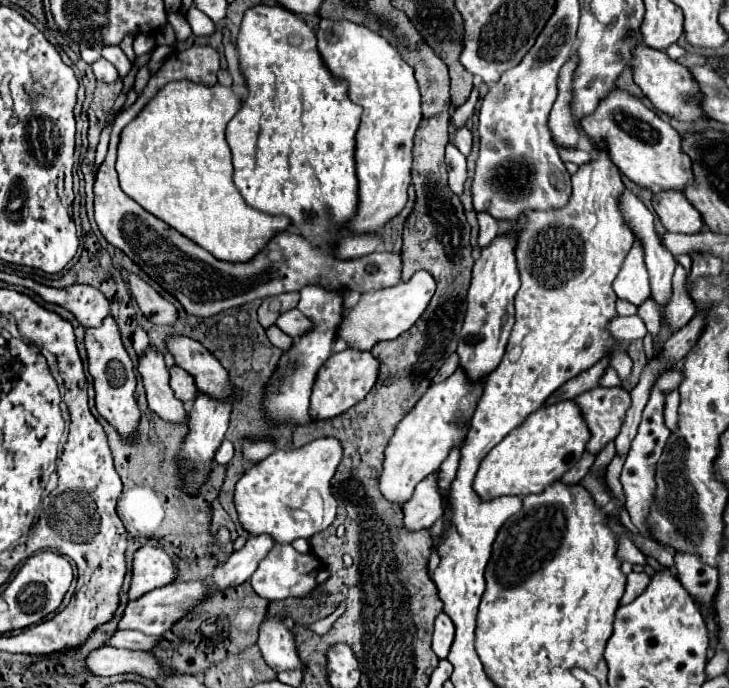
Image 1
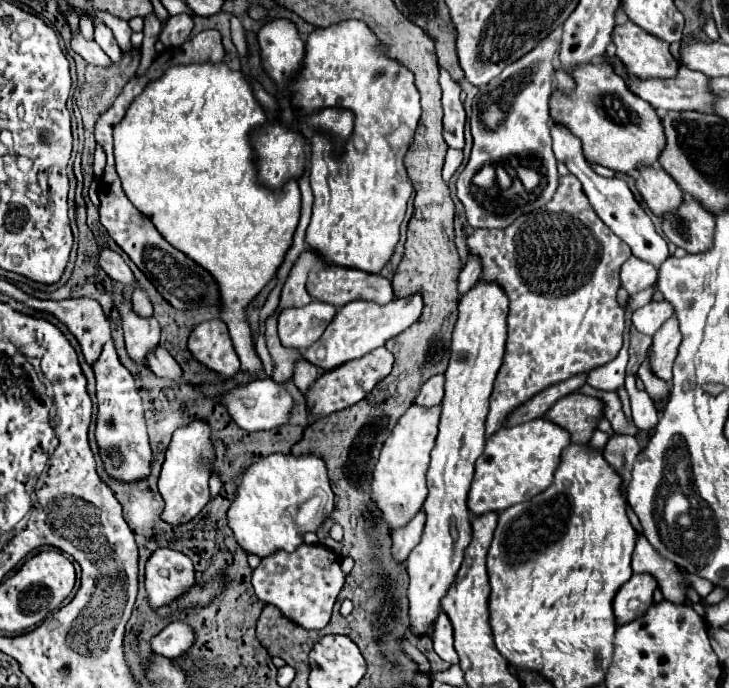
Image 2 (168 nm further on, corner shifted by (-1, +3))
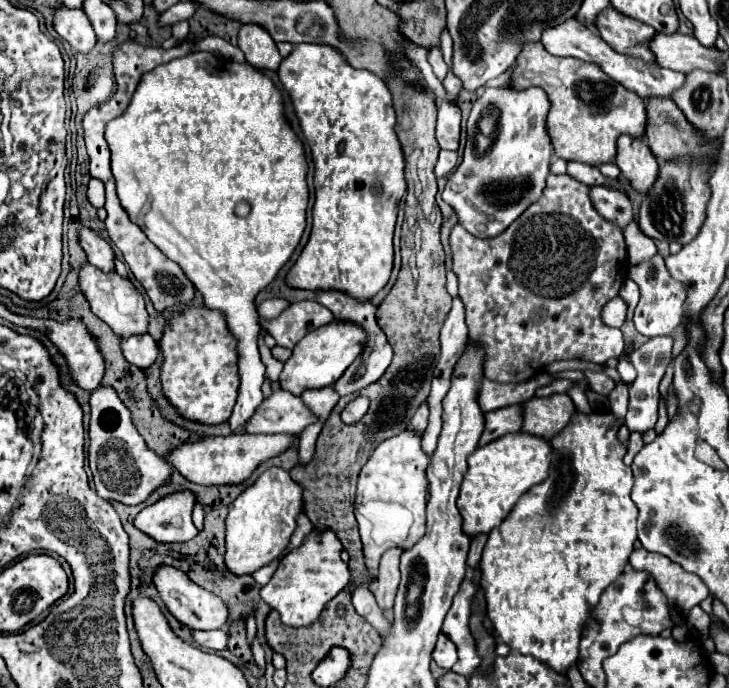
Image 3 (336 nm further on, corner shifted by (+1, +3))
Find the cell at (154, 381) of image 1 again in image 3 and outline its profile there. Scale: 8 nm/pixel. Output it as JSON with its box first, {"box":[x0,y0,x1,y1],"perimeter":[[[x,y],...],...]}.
{"box":[80,263,150,337],"perimeter":[[[86,263],[82,267],[82,271],[80,271],[80,289],[84,291],[92,311],[100,319],[104,319],[118,337],[132,337],[136,333],[138,335],[148,333],[150,315],[146,311],[144,297],[140,295],[140,291],[128,279],[122,279],[116,271],[114,273],[102,273],[100,269],[96,269],[90,263]]]}

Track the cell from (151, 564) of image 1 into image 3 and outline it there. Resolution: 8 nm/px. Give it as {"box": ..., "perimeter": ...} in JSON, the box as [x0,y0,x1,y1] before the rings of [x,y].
{"box":[152,565,226,629],"perimeter":[[[160,565],[156,569],[156,575],[152,577],[160,599],[164,601],[164,605],[168,607],[168,611],[184,625],[188,625],[190,629],[220,629],[226,623],[226,605],[224,601],[220,601],[216,595],[208,593],[206,589],[200,589],[200,585],[194,585],[194,581],[190,581],[190,577],[172,567],[172,565]]]}

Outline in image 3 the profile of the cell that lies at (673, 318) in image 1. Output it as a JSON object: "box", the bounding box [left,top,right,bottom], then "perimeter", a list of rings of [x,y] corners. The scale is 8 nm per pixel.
{"box":[626,335,674,433],"perimeter":[[[672,335],[652,337],[640,349],[636,349],[634,353],[628,355],[628,359],[632,361],[632,365],[638,371],[636,381],[630,385],[630,407],[628,407],[628,415],[626,415],[626,427],[630,431],[644,433],[644,431],[652,429],[656,419],[658,419],[658,385],[660,385],[660,381],[664,377],[666,367],[672,361],[672,345],[674,345]]]}

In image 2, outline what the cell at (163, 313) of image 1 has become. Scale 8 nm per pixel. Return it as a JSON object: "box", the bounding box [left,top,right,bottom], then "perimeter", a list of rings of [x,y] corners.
{"box":[98,247,136,287],"perimeter":[[[108,247],[100,249],[100,261],[98,263],[104,269],[104,273],[108,277],[112,277],[116,283],[122,283],[122,285],[128,285],[128,287],[136,285],[130,267],[126,265],[126,261],[116,251],[112,251]]]}

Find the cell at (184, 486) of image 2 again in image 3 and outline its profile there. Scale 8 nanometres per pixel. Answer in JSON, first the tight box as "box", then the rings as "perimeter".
{"box":[134,491,198,543],"perimeter":[[[172,491],[158,499],[154,505],[140,511],[134,525],[160,543],[190,541],[198,529],[192,521],[192,509],[196,505],[196,493]]]}

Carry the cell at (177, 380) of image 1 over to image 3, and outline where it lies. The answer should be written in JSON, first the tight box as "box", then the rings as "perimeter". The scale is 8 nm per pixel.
{"box":[122,333,160,369],"perimeter":[[[148,333],[138,335],[138,337],[130,337],[130,339],[122,339],[122,351],[124,351],[124,357],[140,369],[154,365],[160,355],[158,343]]]}

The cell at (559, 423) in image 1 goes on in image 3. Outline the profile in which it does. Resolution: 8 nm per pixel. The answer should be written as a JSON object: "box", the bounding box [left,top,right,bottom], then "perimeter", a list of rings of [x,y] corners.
{"box":[458,431,552,537],"perimeter":[[[526,431],[508,433],[484,447],[478,447],[468,457],[468,473],[462,481],[458,497],[458,511],[464,519],[464,533],[474,537],[478,533],[490,533],[490,529],[500,525],[518,499],[530,487],[542,483],[548,477],[550,457],[552,445],[544,437],[536,437]]]}

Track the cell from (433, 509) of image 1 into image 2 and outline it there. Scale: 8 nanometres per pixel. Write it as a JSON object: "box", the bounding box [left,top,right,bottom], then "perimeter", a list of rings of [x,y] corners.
{"box":[392,511,426,563],"perimeter":[[[420,511],[406,527],[398,529],[392,535],[392,557],[396,563],[404,563],[410,551],[418,545],[422,529],[424,529],[424,521],[426,521],[426,515],[424,511]]]}

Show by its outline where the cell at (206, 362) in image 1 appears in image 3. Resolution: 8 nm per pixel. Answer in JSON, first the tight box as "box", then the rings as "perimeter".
{"box":[244,389,314,435],"perimeter":[[[276,389],[270,393],[270,397],[262,399],[256,413],[244,425],[244,431],[298,435],[314,421],[314,415],[306,409],[298,395],[286,389]]]}

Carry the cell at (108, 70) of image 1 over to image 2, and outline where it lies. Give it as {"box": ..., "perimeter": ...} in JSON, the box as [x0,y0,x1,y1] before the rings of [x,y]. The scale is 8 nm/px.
{"box":[70,33,112,65],"perimeter":[[[80,33],[72,35],[72,41],[70,41],[70,47],[74,53],[78,53],[86,63],[92,63],[92,65],[110,65],[112,61],[108,59],[108,55],[94,43],[94,41],[88,41],[84,39]]]}

